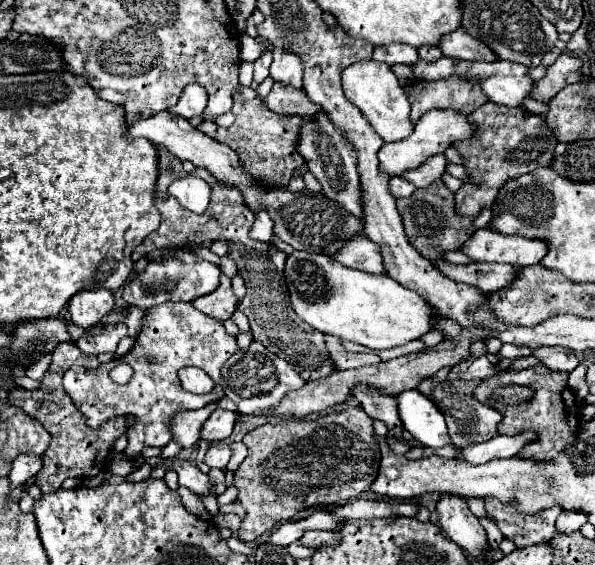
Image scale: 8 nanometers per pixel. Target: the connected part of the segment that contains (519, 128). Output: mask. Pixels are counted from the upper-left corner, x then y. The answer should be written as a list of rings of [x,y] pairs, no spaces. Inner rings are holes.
[[[486,102],[468,114],[468,122],[474,126],[474,132],[468,140],[460,140],[454,146],[458,148],[468,170],[468,182],[454,194],[456,214],[466,218],[476,218],[482,208],[490,208],[500,186],[516,176],[528,174],[538,166],[550,164],[556,138],[544,120],[536,114],[530,114],[522,108],[508,108],[494,102]]]

